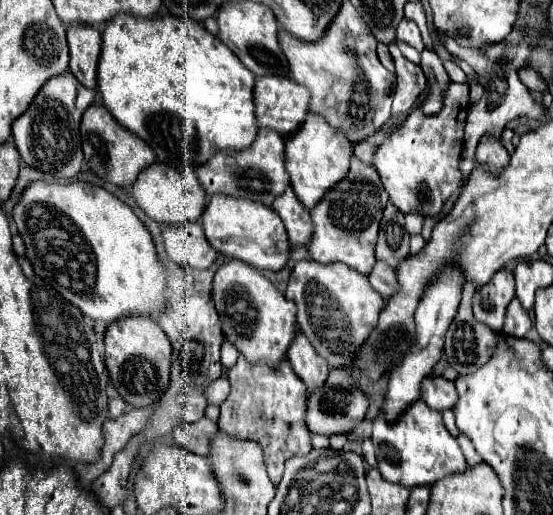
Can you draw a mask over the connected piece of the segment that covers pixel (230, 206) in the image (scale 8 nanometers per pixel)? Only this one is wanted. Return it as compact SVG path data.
M211 196L203 210L201 224L205 230L205 238L217 252L239 258L253 268L281 270L289 258L291 244L285 226L281 224L281 218L269 206L257 204L255 200L241 200L233 196Z

